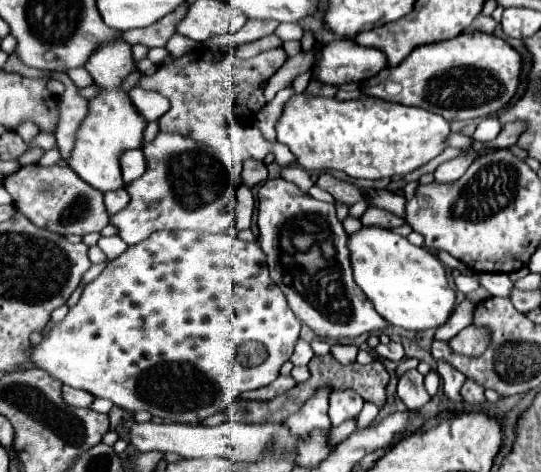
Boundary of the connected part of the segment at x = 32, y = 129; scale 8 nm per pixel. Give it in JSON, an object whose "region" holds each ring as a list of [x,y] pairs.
{"region":[[[27,120],[27,122],[21,122],[19,126],[17,126],[17,134],[25,140],[25,142],[29,142],[35,134],[39,132],[39,128],[37,128],[37,124],[33,124],[31,120]]]}

